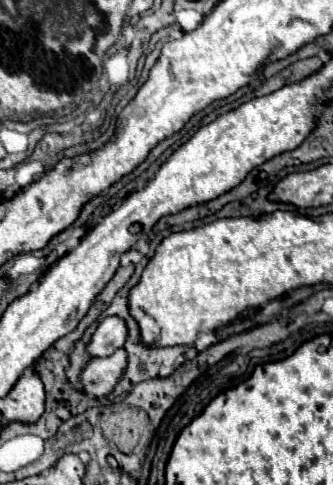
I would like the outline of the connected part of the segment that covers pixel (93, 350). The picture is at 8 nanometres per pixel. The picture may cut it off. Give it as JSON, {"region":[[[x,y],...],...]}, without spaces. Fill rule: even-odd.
{"region":[[[106,316],[98,330],[94,332],[90,344],[88,344],[88,354],[90,356],[110,356],[114,354],[118,348],[124,346],[128,338],[128,328],[124,318],[118,316]]]}

